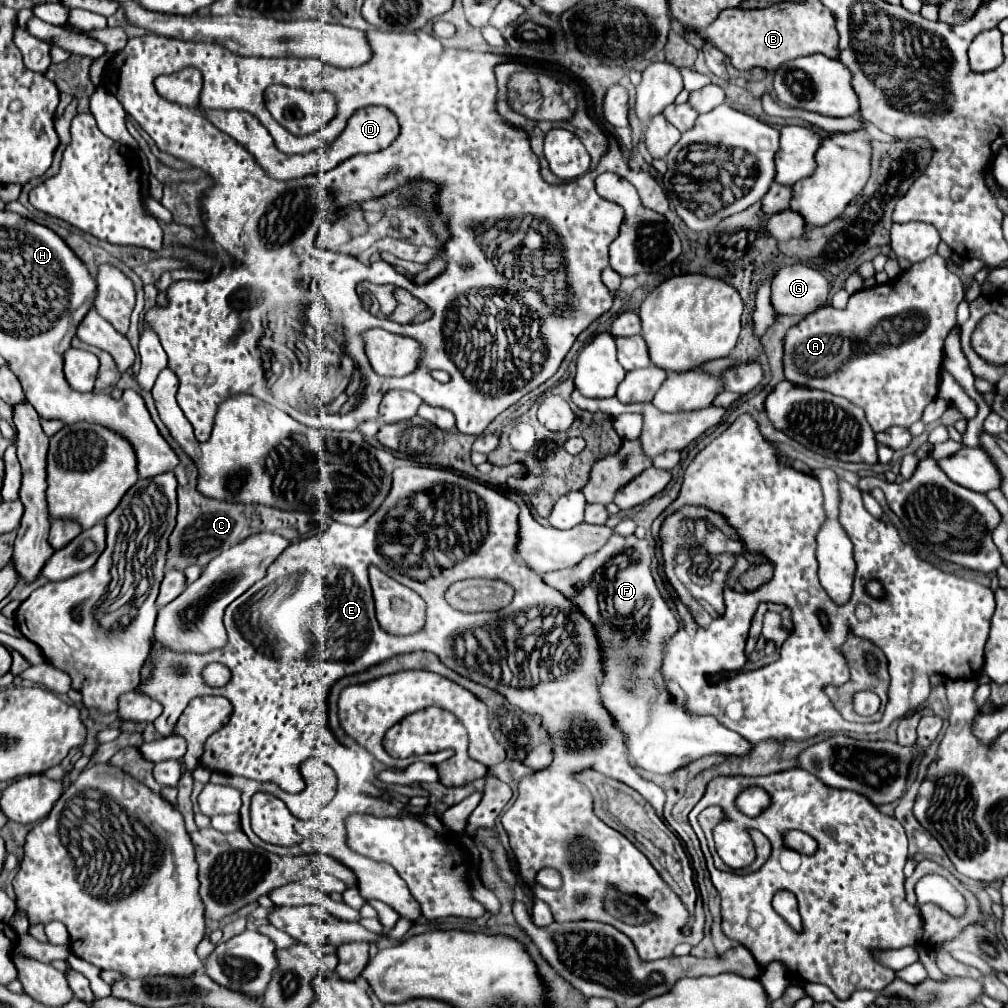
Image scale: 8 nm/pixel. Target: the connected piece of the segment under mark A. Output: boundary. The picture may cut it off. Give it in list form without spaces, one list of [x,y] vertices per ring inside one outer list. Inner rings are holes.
[[[932,254],[930,258],[912,264],[912,268],[904,270],[896,280],[852,294],[844,310],[822,306],[792,326],[784,338],[784,376],[794,384],[826,390],[860,406],[874,432],[882,432],[890,426],[908,428],[912,424],[888,422],[916,422],[926,404],[936,398],[944,356],[942,344],[950,328],[956,324],[956,308],[962,298],[964,290],[960,278],[948,270],[942,256]]]

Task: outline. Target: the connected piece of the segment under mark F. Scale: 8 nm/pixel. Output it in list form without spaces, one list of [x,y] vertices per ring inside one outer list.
[[[612,536],[598,552],[582,558],[578,564],[546,572],[542,578],[592,622],[604,668],[598,688],[600,702],[622,732],[626,748],[638,766],[656,774],[670,774],[702,756],[748,754],[750,744],[744,738],[722,726],[714,716],[690,714],[690,710],[678,706],[664,684],[664,642],[678,632],[678,620],[662,600],[650,574],[654,554],[654,540]]]

